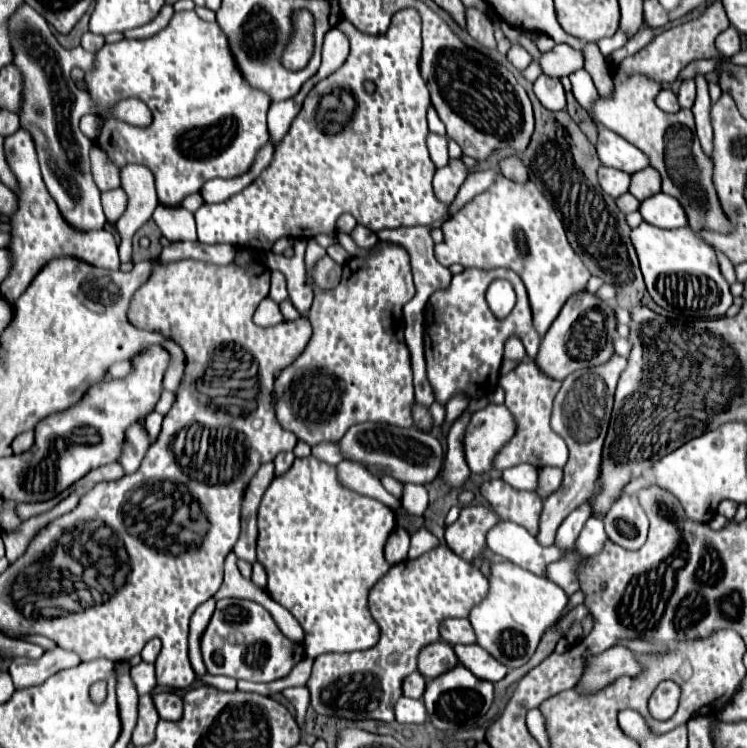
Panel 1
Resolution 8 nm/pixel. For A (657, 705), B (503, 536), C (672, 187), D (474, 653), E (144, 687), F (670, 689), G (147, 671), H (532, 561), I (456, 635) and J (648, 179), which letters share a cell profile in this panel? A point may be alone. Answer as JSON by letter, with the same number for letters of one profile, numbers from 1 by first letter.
{"A":1,"B":2,"C":3,"D":4,"E":5,"F":1,"G":5,"H":2,"I":6,"J":7}

